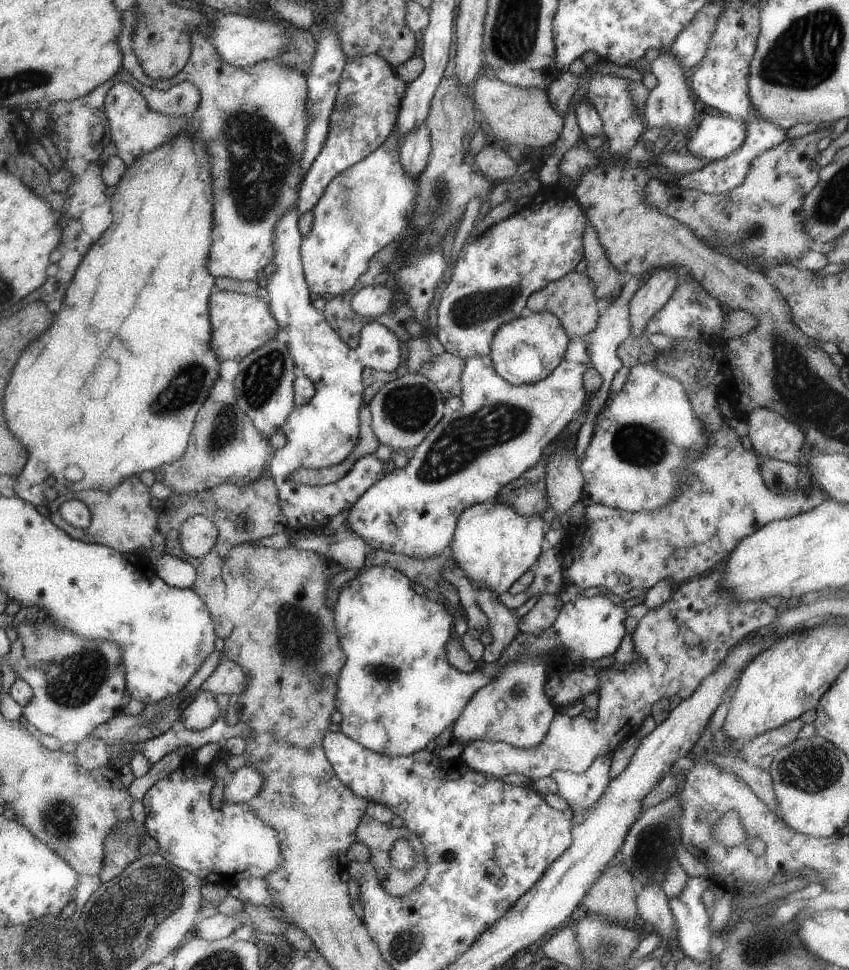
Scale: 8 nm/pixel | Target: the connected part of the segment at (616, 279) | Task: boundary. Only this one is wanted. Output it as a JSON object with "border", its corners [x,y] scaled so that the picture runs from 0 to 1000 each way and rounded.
{"border":[[[694,232],[688,239],[688,266],[690,271],[688,282],[702,294],[702,309],[717,307],[724,301],[729,305],[737,284],[724,279],[722,272],[717,270],[716,262],[711,261],[707,254],[703,240]]]}

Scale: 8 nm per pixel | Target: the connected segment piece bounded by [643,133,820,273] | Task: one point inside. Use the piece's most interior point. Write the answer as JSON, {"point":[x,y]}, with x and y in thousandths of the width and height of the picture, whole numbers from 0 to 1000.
{"point":[894,228]}

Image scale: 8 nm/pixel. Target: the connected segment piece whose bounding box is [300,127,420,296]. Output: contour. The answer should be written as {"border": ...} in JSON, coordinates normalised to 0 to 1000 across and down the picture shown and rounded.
{"border":[[[464,131],[443,156],[395,181],[366,214],[369,230],[353,253],[363,301],[395,305],[420,298],[435,268],[477,241],[494,197],[492,181],[482,181],[472,169],[470,138]]]}

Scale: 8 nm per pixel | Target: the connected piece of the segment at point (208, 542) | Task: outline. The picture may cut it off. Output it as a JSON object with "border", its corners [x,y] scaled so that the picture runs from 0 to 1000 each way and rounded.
{"border":[[[240,531],[219,534],[211,543],[211,558],[216,569],[237,575],[254,561],[254,541]]]}

